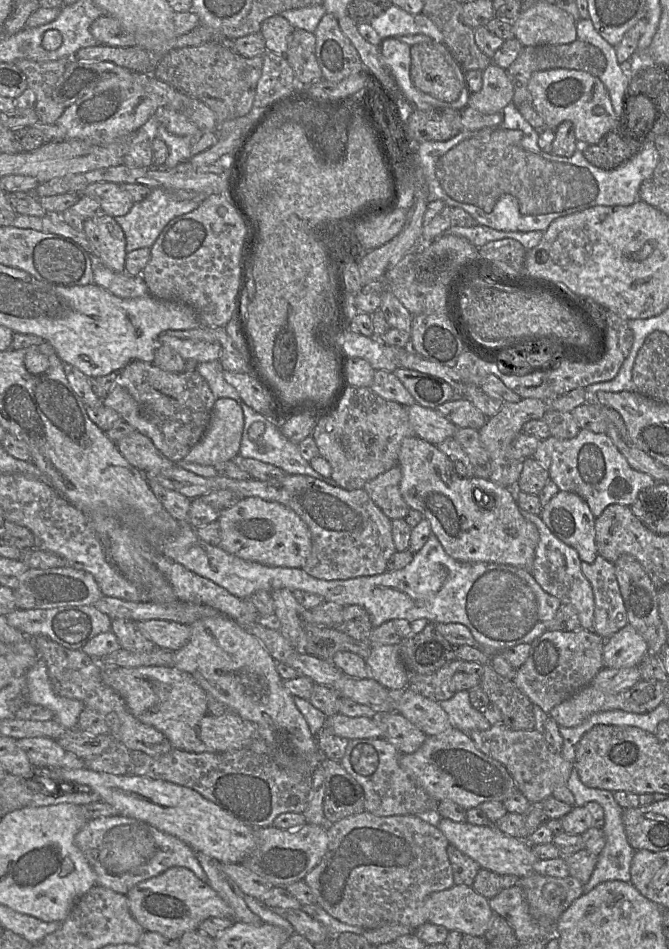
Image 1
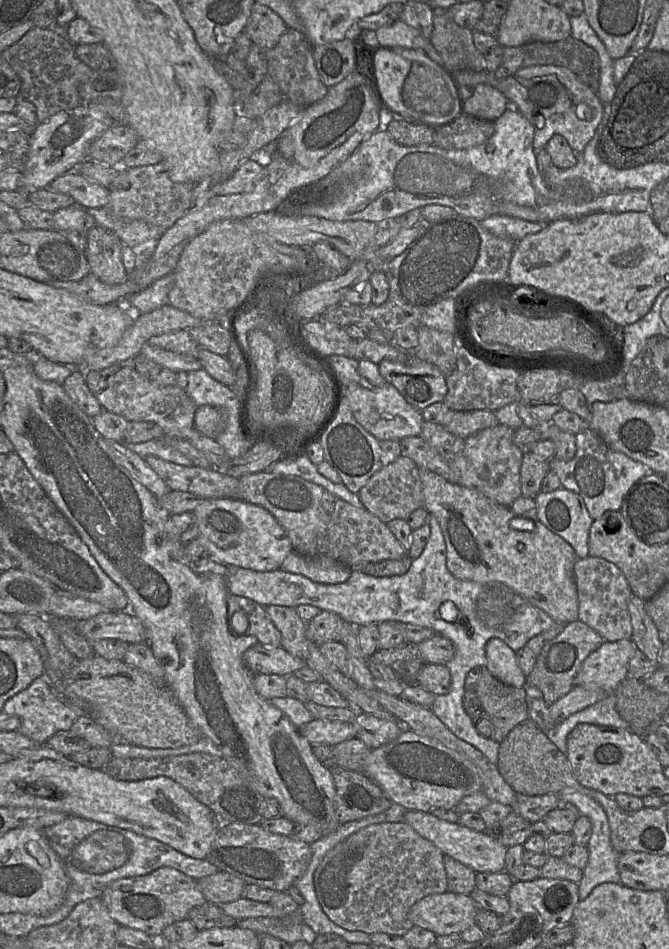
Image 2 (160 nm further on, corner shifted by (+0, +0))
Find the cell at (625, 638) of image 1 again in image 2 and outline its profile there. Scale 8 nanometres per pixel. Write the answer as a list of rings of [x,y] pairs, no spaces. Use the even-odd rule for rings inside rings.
[[[632,639],[605,641],[584,660],[575,678],[575,686],[613,693],[628,677],[629,662],[636,649]]]

